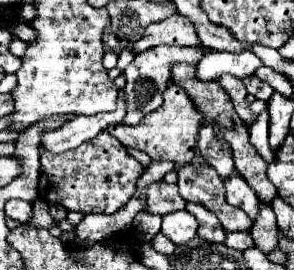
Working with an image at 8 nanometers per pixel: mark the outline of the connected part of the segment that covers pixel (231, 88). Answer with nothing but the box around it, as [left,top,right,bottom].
[219,74,255,124]

